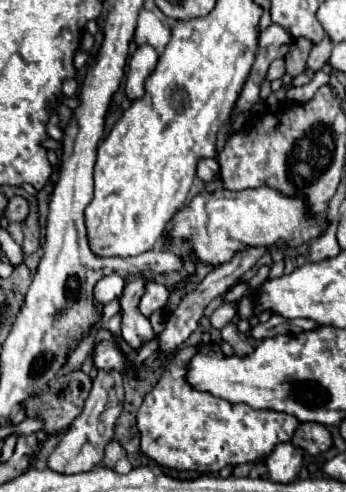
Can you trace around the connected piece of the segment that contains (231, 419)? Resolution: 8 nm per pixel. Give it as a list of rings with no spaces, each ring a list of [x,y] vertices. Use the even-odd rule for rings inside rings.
[[[195,347],[181,349],[167,365],[153,391],[145,395],[137,413],[141,451],[159,465],[173,465],[181,471],[195,469],[199,473],[217,473],[227,465],[263,465],[263,459],[275,445],[291,439],[299,421],[277,411],[255,411],[247,405],[223,403],[223,399],[187,387],[187,383],[183,383],[183,363],[191,359],[191,351],[195,351]]]

